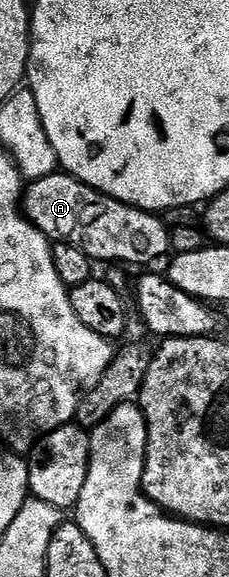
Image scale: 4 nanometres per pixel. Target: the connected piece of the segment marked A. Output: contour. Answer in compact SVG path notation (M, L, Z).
M56 171L50 173L48 177L30 182L24 188L21 208L27 221L33 223L33 227L40 229L47 236L48 242L77 247L77 251L85 251L85 255L93 263L113 261L109 263L118 263L123 267L128 267L127 265L151 267L154 266L151 265L154 261L161 260L163 256L166 258L172 252L171 230L159 215L113 199L109 195L99 192L98 189L89 187L83 181L77 180L69 173Z

